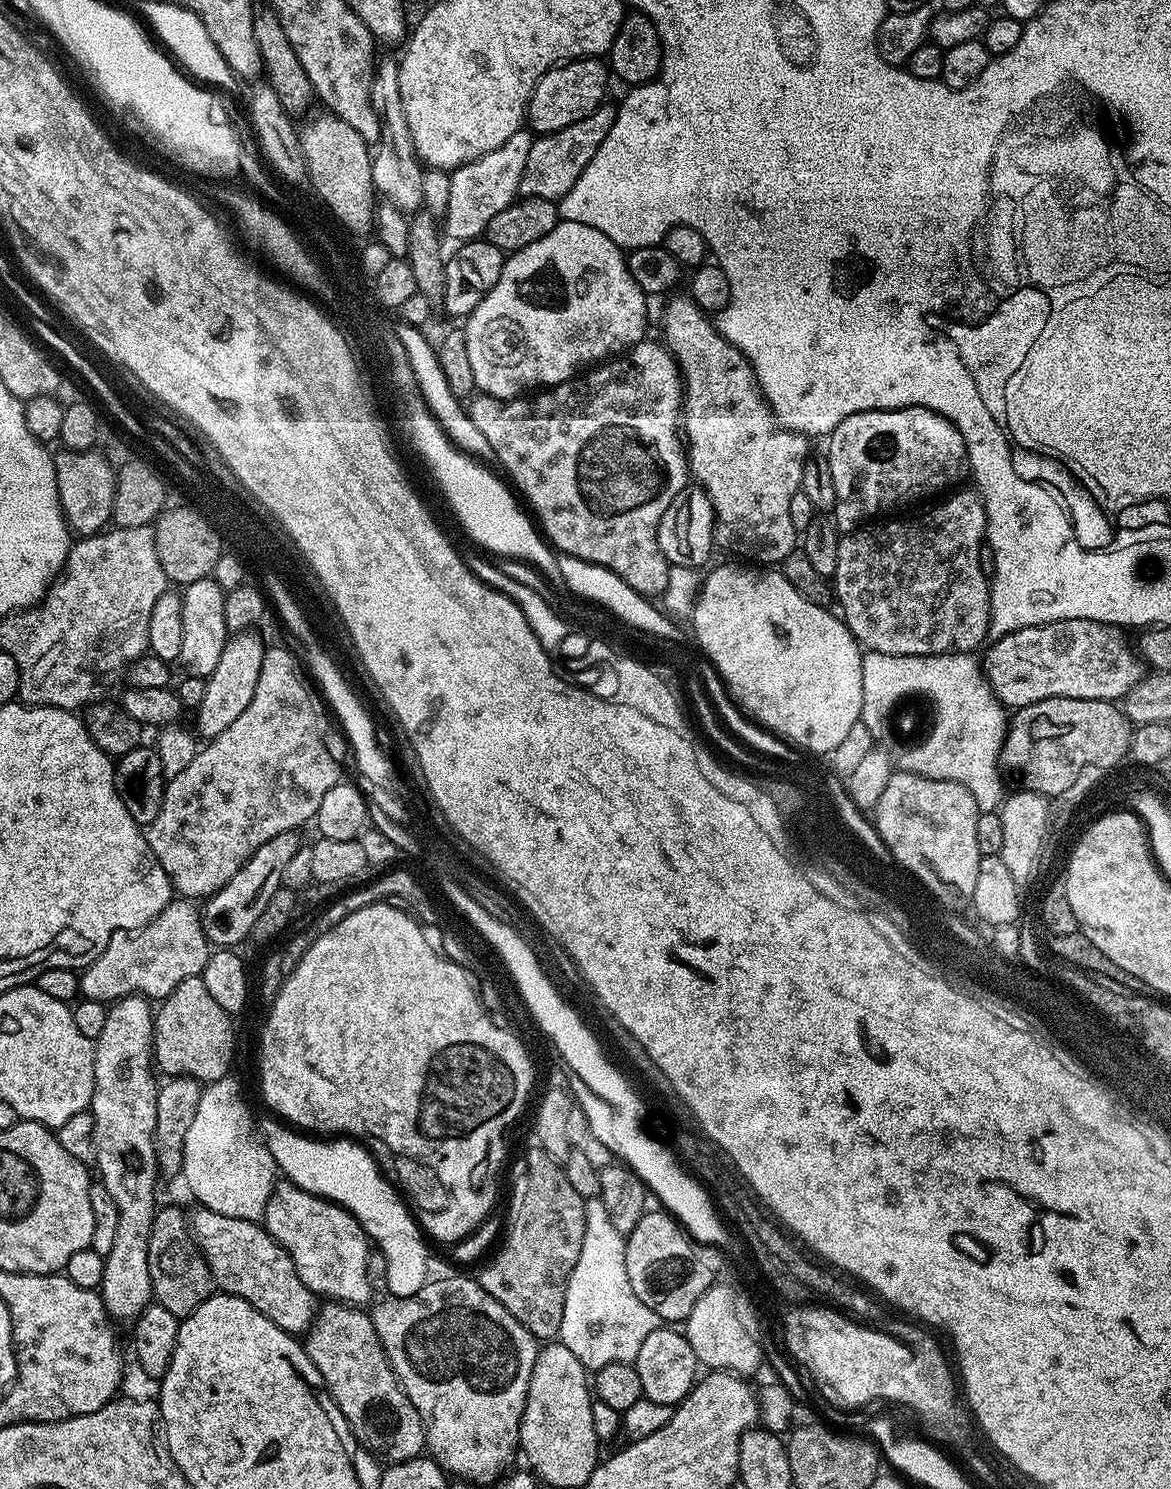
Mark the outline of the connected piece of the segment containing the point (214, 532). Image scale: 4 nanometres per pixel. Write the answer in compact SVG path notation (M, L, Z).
M192 506L169 508L160 513L154 521L154 542L158 562L162 562L162 570L173 585L187 586L209 579L222 554L221 533L203 511Z

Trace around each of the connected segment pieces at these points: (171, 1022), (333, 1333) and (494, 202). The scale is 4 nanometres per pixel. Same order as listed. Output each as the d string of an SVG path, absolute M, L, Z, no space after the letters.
M203 975L178 983L177 988L155 1009L154 1015L154 1064L161 1073L165 1072L165 1077L187 1076L201 1082L211 1082L221 1080L233 1071L232 1055L236 1052L233 1017L222 1010L218 1002L214 1002L210 990L206 990Z
M325 1303L317 1311L316 1319L303 1337L302 1343L310 1362L314 1362L318 1374L322 1374L332 1400L338 1410L342 1410L348 1429L352 1431L352 1439L357 1445L360 1443L370 1455L384 1460L385 1465L415 1460L425 1451L424 1427L418 1410L414 1410L410 1398L400 1388L399 1378L389 1368L384 1347L378 1338L378 1330L374 1330L374 1322L367 1311L351 1304Z
M521 128L490 154L479 156L451 171L449 201L442 218L447 237L449 235L456 242L479 239L487 231L490 219L500 214L506 206L515 203L519 197L522 171L525 169L533 139L531 131Z

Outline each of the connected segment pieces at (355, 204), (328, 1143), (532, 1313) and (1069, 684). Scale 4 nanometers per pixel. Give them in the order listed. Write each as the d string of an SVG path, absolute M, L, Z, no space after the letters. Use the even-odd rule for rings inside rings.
M323 115L306 121L298 132L307 179L312 179L313 190L350 231L371 233L378 207L378 196L372 186L372 152L354 126L337 116Z
M271 1119L264 1124L262 1140L268 1145L277 1169L283 1175L285 1172L288 1175L285 1177L302 1190L339 1204L361 1224L369 1241L375 1247L377 1244L384 1255L387 1295L392 1298L412 1296L422 1290L430 1280L430 1255L424 1245L425 1233L413 1209L406 1203L395 1183L382 1171L371 1151L352 1138L313 1138L285 1126L279 1119Z
M533 1146L528 1152L528 1185L518 1189L508 1204L508 1222L506 1218L506 1227L502 1232L504 1245L478 1275L482 1290L486 1290L490 1298L502 1302L502 1306L506 1306L506 1310L510 1310L510 1314L514 1314L514 1318L518 1318L518 1322L522 1322L522 1326L537 1341L548 1342L560 1335L568 1275L574 1270L578 1254L582 1252L585 1203L586 1200L567 1181L563 1167L544 1148Z
M1070 618L1069 620L1059 620L1053 624L1035 624L1029 628L1023 628L1017 632L1007 632L1001 640L992 640L987 645L988 653L982 656L982 671L987 678L992 692L996 695L997 700L1004 705L1005 709L1015 710L1025 708L1031 704L1042 702L1046 698L1082 698L1083 700L1110 700L1113 702L1123 701L1124 695L1130 691L1139 680L1144 679L1146 675L1146 665L1139 655L1128 645L1128 640L1124 637L1125 629L1114 624L1103 624L1094 622L1086 618Z

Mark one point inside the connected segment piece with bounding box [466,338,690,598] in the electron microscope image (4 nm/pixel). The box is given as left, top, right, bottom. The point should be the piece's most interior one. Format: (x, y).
(599, 458)

